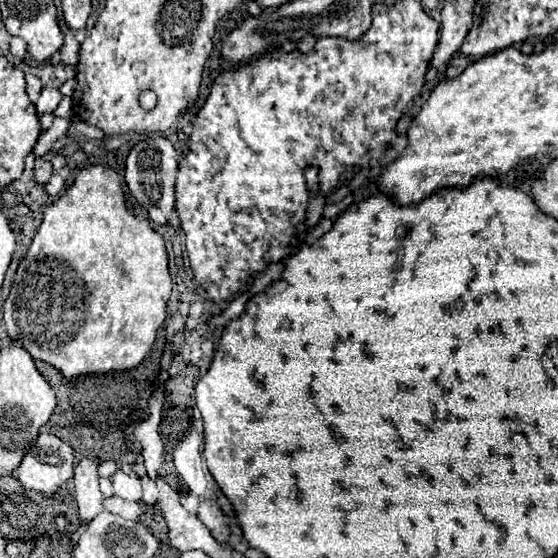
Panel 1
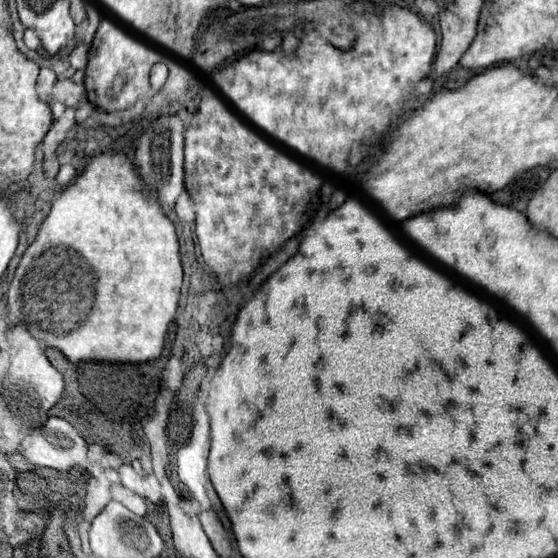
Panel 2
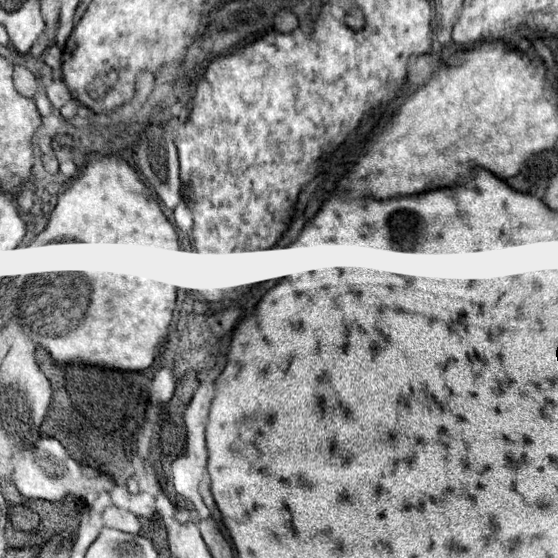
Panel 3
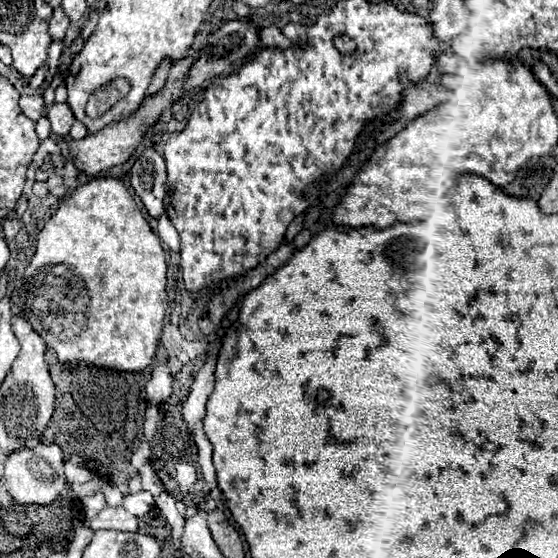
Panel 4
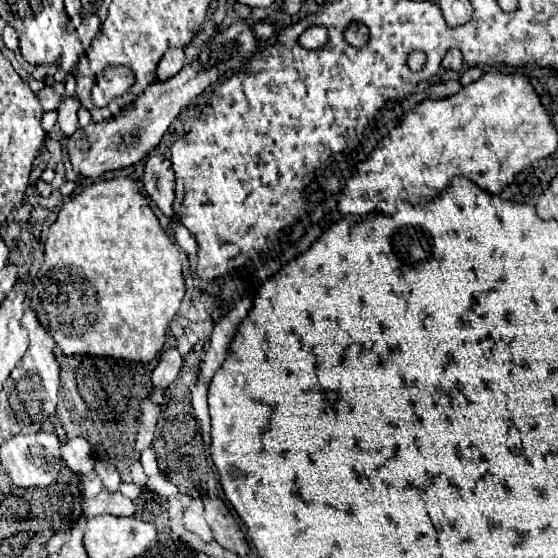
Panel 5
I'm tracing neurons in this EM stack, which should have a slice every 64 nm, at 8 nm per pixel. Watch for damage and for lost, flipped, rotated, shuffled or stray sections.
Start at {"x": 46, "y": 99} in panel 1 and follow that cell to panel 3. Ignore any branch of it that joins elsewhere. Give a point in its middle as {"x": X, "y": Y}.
{"x": 58, "y": 94}

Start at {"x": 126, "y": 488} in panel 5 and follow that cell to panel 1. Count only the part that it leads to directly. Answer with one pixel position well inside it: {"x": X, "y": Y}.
{"x": 151, "y": 496}

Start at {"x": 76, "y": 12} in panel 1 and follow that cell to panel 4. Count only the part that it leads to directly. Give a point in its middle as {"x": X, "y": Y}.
{"x": 74, "y": 4}

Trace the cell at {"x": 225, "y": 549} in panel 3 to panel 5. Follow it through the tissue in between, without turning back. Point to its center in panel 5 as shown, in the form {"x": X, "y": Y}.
{"x": 225, "y": 530}

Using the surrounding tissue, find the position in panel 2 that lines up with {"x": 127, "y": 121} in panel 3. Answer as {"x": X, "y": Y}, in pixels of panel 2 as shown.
{"x": 137, "y": 117}

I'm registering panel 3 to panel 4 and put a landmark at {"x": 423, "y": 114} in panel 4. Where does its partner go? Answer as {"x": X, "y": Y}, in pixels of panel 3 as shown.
{"x": 426, "y": 88}

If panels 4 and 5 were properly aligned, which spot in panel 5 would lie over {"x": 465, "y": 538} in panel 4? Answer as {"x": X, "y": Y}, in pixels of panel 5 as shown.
{"x": 454, "y": 551}

